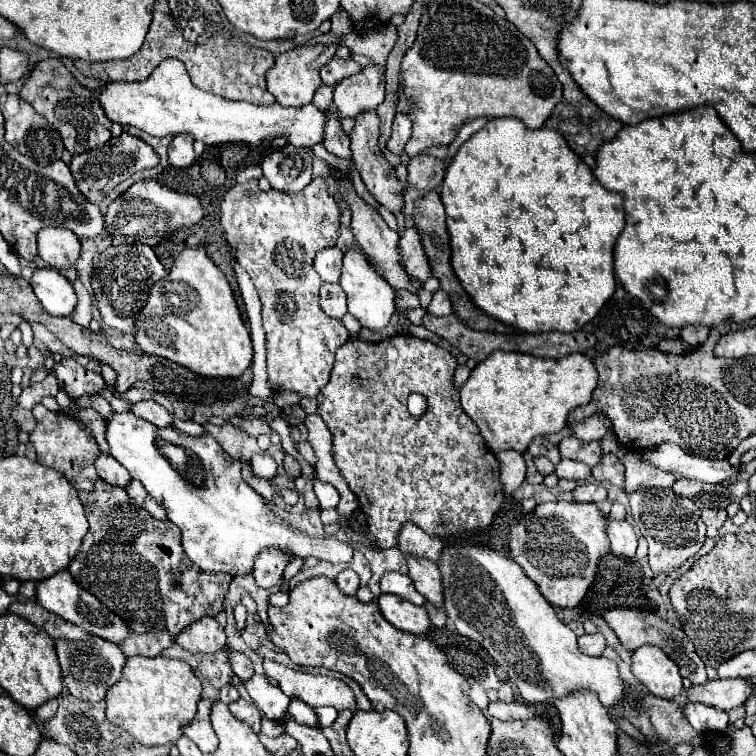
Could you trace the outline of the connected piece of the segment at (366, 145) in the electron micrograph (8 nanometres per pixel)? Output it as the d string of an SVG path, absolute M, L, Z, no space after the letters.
M361 115L355 119L355 127L351 133L351 151L357 171L361 173L361 179L369 193L377 199L379 205L389 209L393 215L401 213L403 209L403 185L395 177L395 169L385 161L383 153L379 151L379 117L377 115Z

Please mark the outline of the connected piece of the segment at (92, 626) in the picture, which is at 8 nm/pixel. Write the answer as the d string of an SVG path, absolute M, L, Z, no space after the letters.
M65 569L65 571L59 571L57 575L49 577L49 579L43 579L37 583L37 591L35 591L35 597L37 601L47 607L47 611L53 611L55 615L91 631L93 635L99 635L107 641L113 641L113 643L119 643L123 639L127 639L127 635L131 633L129 627L123 623L123 619L119 619L119 615L115 615L113 611L109 611L99 599L95 599L89 591L81 589L73 579L71 579L71 573Z

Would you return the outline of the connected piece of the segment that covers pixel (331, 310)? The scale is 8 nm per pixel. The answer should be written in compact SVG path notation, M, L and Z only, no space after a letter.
M325 283L321 287L321 307L333 319L341 319L347 313L345 295L339 283Z

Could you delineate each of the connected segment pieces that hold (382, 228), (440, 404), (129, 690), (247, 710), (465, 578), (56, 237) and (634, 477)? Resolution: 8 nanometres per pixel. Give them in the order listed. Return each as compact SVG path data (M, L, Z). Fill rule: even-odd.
M335 175L335 177L337 177L337 185L343 189L343 199L347 201L347 205L349 205L349 209L351 209L351 213L353 213L351 229L353 229L353 235L355 235L357 245L363 249L363 253L367 255L367 259L379 269L379 273L385 277L385 281L387 281L395 291L411 291L411 293L417 293L423 285L421 285L417 279L413 279L413 277L403 269L403 265L401 265L401 255L399 255L399 247L397 247L399 235L387 227L387 223L383 221L383 217L381 217L373 207L369 207L363 199L359 199L359 195L355 193L353 183L351 183L349 179L339 179L339 175Z
M393 335L393 337L377 341L377 343L369 343L369 341L361 341L357 337L349 337L349 341L337 349L335 365L333 365L329 383L317 395L317 401L319 401L317 413L321 415L321 419L325 421L325 425L329 427L329 431L333 435L335 465L339 467L341 475L349 483L349 489L355 491L355 495L359 497L359 507L367 515L369 531L375 535L379 547L383 547L383 549L397 547L397 531L407 521L417 523L423 531L427 531L429 535L437 535L437 537L455 537L455 535L461 535L465 531L473 533L477 529L485 529L493 521L493 515L497 513L497 509L503 503L503 485L499 481L499 461L495 459L495 455L491 453L491 449L483 441L479 429L475 425L471 425L471 421L467 419L467 415L461 409L459 393L457 393L455 379L453 379L455 369L457 369L457 359L449 351L437 347L431 341L423 341L423 339L417 339L417 337L411 337L411 335ZM411 393L419 393L427 399L427 411L421 417L413 417L407 411L407 397Z
M129 657L123 667L123 679L107 691L107 719L129 731L143 745L175 743L183 725L191 723L201 699L201 681L193 669L179 659L169 657Z
M239 699L239 701L231 703L229 709L231 709L231 713L233 713L239 721L249 723L249 727L251 727L255 733L261 731L261 711L259 711L253 703L247 703L245 699Z
M455 543L443 549L437 567L443 577L445 611L449 619L455 623L461 635L479 641L489 651L489 655L505 669L509 681L519 687L519 695L527 703L545 703L559 699L575 689L593 689L605 707L613 707L615 703L619 703L619 699L623 699L623 695L627 695L625 683L617 673L617 663L605 657L587 657L585 653L581 653L577 647L577 635L559 621L553 607L539 593L537 585L513 559L503 557L501 553L483 545Z
M39 229L37 251L49 267L67 269L79 259L81 243L67 229Z
M635 451L625 453L623 465L625 465L627 491L635 491L635 487L657 487L657 485L669 487L681 479L681 475L677 475L673 471L663 471L663 469L659 471L657 467L643 463L641 457L635 455Z

